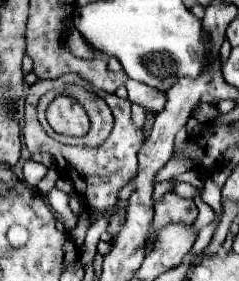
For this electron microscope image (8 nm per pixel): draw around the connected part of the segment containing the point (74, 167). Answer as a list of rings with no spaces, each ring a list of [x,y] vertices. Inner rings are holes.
[[[101,90],[101,96],[107,102],[107,106],[111,108],[113,118],[115,118],[115,126],[113,126],[109,138],[101,146],[95,146],[95,148],[67,146],[67,144],[53,140],[43,130],[39,120],[35,118],[35,104],[25,104],[25,126],[23,126],[23,138],[25,138],[29,152],[31,154],[33,152],[49,152],[55,158],[57,170],[61,170],[65,176],[71,178],[75,192],[83,198],[83,202],[89,206],[89,210],[95,216],[105,214],[111,206],[117,208],[117,192],[121,186],[125,186],[129,182],[131,176],[135,176],[137,152],[145,140],[143,132],[131,124],[131,102],[127,98],[119,98],[119,96],[103,92],[103,90]]]

